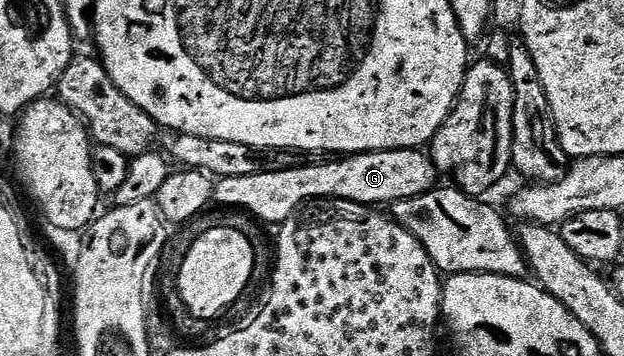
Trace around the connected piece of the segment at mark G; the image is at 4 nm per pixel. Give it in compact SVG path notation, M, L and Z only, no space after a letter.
M398 148L388 152L360 152L348 155L346 158L332 160L335 160L332 164L312 163L306 168L285 170L277 174L253 174L249 178L222 178L215 185L214 203L216 205L224 204L227 208L243 208L239 210L258 218L260 221L268 220L269 223L275 224L274 226L279 226L282 225L283 221L296 215L297 209L295 207L302 200L315 200L318 196L332 196L335 200L343 200L339 202L354 202L368 206L390 206L397 200L413 198L422 192L430 192L437 184L435 163L426 151L417 148Z

